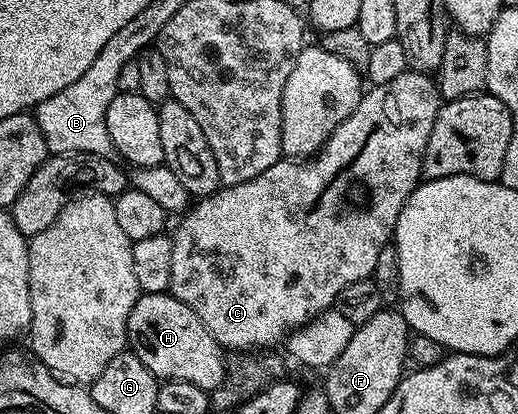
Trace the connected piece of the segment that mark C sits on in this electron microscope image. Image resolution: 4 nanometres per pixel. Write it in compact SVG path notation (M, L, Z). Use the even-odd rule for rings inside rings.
M416 71L400 73L395 75L395 79L391 79L391 83L372 86L362 96L355 111L351 111L351 115L347 115L347 119L343 119L343 123L337 125L336 131L329 134L329 138L325 141L325 148L320 153L298 161L279 160L271 167L267 167L263 175L255 175L255 179L247 179L247 183L226 185L213 196L200 198L180 218L182 221L177 225L177 233L172 234L171 283L168 292L193 308L195 315L203 319L207 331L215 335L215 339L226 351L261 351L266 347L276 346L273 345L276 341L284 342L290 331L308 325L318 313L323 313L330 308L336 302L339 291L343 291L343 287L372 278L381 249L393 241L393 229L397 226L399 215L407 199L422 180L421 159L425 156L427 139L435 127L435 119L439 115L442 104L443 98L438 93L434 78L430 74Z

